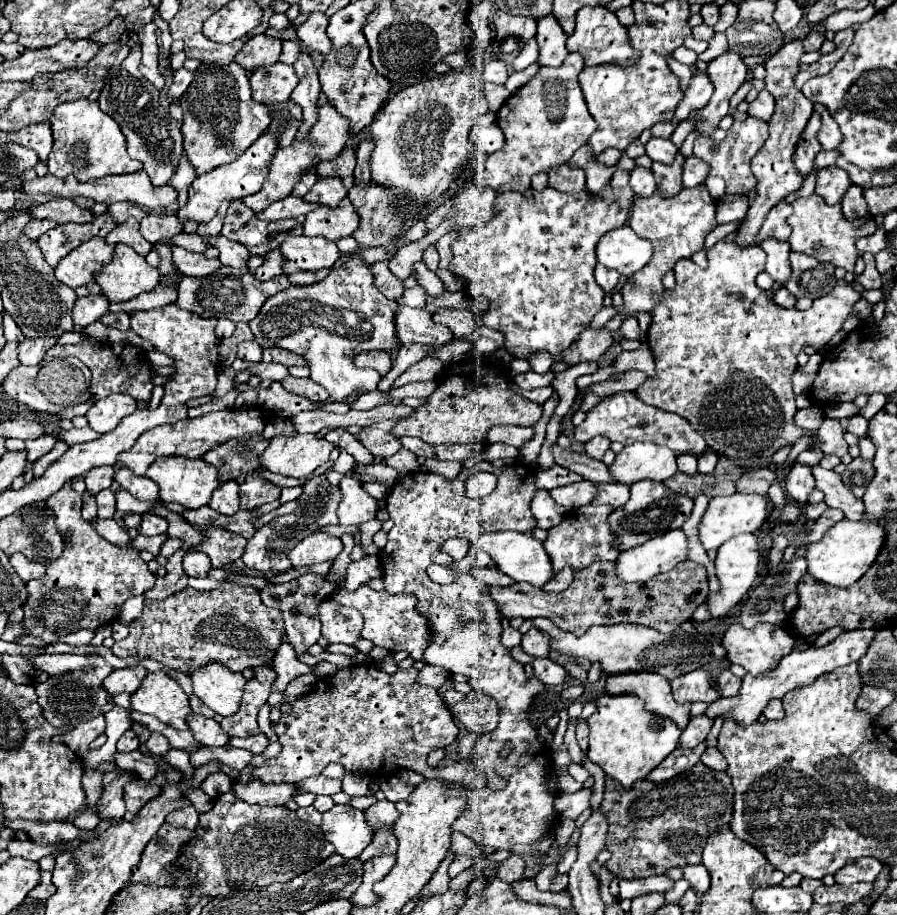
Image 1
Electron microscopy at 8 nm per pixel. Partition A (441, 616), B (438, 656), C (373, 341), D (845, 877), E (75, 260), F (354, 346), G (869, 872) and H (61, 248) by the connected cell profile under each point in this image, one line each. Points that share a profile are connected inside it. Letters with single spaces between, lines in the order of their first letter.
A B
C F
D G
E
H

